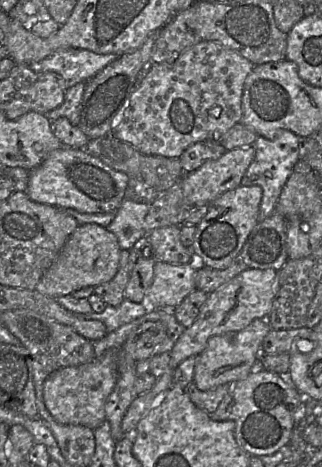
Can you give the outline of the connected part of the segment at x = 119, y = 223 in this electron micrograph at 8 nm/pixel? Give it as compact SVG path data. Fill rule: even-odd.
M123 200L113 221L105 227L117 237L121 250L132 249L140 238L147 236L144 221L148 211L146 203Z

